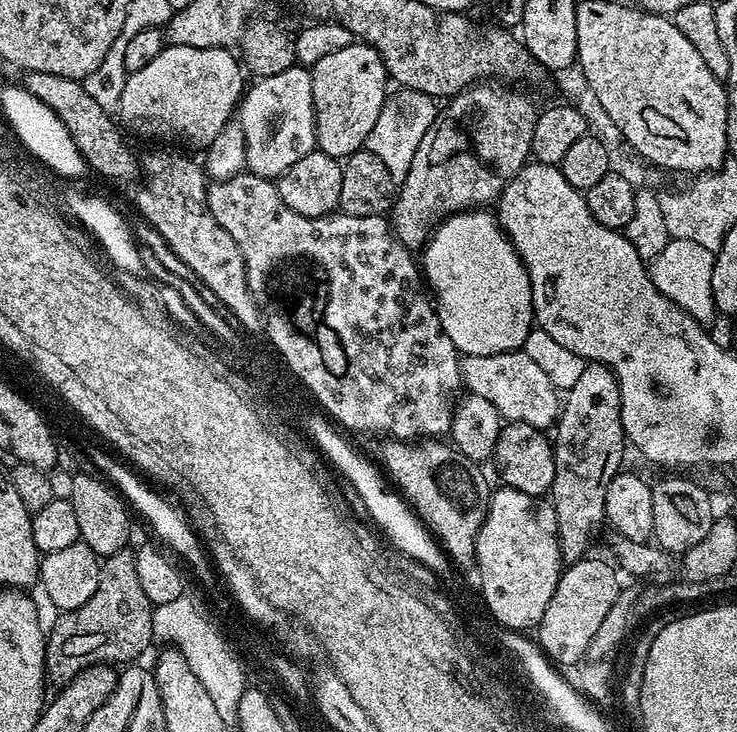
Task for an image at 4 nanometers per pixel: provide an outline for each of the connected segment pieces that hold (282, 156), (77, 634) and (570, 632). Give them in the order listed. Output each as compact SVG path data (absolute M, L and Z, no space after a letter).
M295 64L279 74L259 77L254 83L249 85L238 105L238 123L246 142L245 167L256 176L270 178L275 175L274 170L281 176L316 148L311 71Z
M131 547L122 549L118 554L103 557L100 566L100 581L98 590L94 590L94 598L84 602L72 612L60 612L57 615L56 625L50 628L46 636L46 672L56 686L68 684L84 668L92 664L117 662L136 662L140 655L154 644L152 634L152 614L154 605L142 590L142 581L138 578L136 554Z
M585 558L567 565L560 573L560 581L554 590L554 598L550 598L550 606L546 606L546 614L542 614L538 625L538 643L543 652L556 666L562 664L579 665L588 655L590 638L598 631L598 626L606 619L610 606L622 591L622 583L616 577L617 569L604 560Z

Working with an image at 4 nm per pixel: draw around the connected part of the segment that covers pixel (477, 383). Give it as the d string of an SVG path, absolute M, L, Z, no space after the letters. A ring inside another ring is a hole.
M523 350L481 356L465 355L460 361L460 379L471 395L486 398L486 402L497 408L505 421L517 420L548 430L555 425L560 415L562 400L558 389L545 371L533 359L528 358Z

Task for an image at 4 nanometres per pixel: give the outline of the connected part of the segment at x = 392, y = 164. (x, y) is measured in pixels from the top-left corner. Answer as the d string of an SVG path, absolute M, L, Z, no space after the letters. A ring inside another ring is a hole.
M399 87L387 93L378 120L367 135L364 143L365 151L381 158L392 179L402 182L408 175L410 164L414 160L414 154L417 153L422 138L425 137L426 130L433 125L437 111L438 104L435 97L422 94L421 91L415 91L413 88Z

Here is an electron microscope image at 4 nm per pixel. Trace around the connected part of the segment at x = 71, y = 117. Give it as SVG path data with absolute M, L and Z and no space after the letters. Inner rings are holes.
M29 72L23 78L25 79L22 80L24 89L41 99L65 123L70 136L74 138L81 154L84 155L87 167L92 172L101 172L112 180L132 180L138 176L138 156L136 160L135 154L123 144L121 125L109 112L102 110L102 106L98 106L94 98L90 98L81 81L41 72Z

